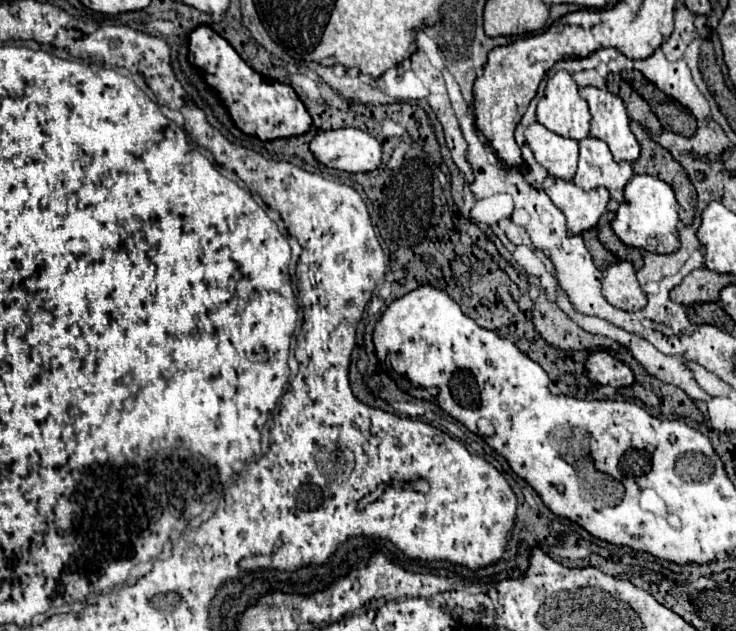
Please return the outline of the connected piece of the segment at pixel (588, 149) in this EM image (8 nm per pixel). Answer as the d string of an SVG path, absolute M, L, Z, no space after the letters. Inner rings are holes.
M592 136L580 140L578 172L572 180L576 186L586 192L602 186L610 192L612 200L624 202L624 186L632 176L632 166L628 162L614 162L604 140Z

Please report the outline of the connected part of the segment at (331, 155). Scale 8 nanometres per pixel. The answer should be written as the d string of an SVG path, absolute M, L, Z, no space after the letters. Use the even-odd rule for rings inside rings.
M340 128L316 134L310 142L310 152L320 164L350 174L376 170L382 156L380 142L356 128Z

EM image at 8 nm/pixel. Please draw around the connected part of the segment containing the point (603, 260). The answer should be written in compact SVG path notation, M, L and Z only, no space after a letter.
M596 228L586 230L586 232L582 234L582 238L584 238L584 244L586 244L588 252L592 254L592 260L594 260L594 264L596 264L598 270L606 270L610 264L616 262L616 256L610 254L610 252L600 244L600 240L598 240L598 236L596 236Z

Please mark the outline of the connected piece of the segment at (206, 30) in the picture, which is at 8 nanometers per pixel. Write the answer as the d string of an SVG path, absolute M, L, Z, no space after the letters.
M198 26L188 36L188 62L198 68L202 78L210 88L218 92L218 98L226 106L232 122L244 134L256 136L260 140L276 140L276 138L292 138L308 132L312 120L306 112L302 100L288 84L266 82L254 72L238 52L210 26Z

